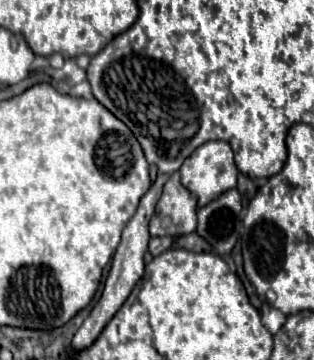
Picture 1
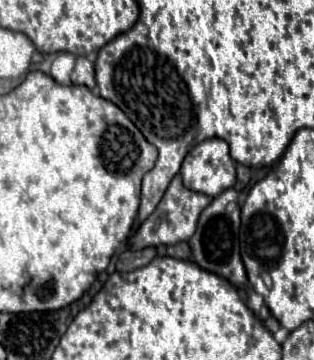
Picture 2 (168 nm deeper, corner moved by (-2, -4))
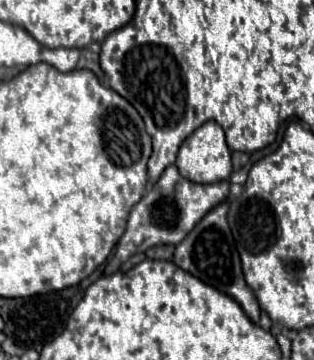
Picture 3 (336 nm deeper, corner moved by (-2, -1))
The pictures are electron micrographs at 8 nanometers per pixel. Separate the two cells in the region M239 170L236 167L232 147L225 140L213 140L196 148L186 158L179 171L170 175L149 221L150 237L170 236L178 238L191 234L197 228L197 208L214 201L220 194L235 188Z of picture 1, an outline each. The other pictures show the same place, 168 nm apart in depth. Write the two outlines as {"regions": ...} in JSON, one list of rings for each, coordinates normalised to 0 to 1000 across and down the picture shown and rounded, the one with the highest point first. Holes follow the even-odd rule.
{"regions":[[[[678,389],[643,400],[624,411],[592,439],[570,467],[576,506],[589,522],[605,528],[631,556],[631,575],[653,572],[662,561],[682,558],[701,539],[720,536],[723,528],[748,522],[761,472],[752,464],[739,408],[717,389]]],[[[570,475],[541,486],[475,614],[478,658],[567,661],[627,633],[631,556],[576,506]]]]}

